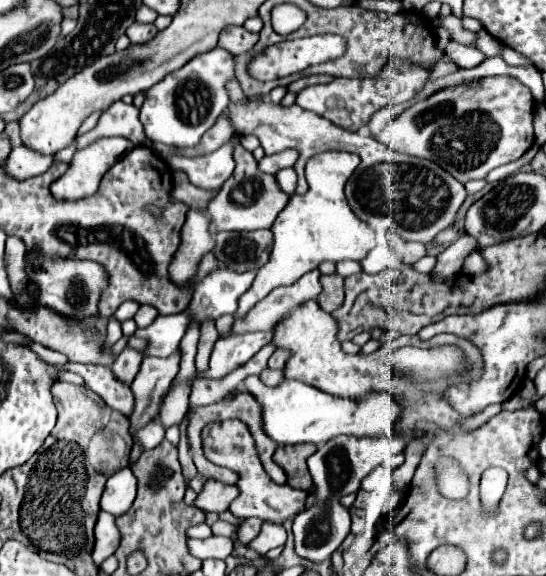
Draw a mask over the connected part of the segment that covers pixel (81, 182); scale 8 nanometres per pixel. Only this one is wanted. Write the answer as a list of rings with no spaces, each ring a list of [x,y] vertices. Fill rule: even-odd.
[[[104,137],[104,139],[98,139],[98,141],[90,143],[84,149],[78,149],[76,155],[72,157],[72,161],[70,161],[70,169],[52,185],[52,195],[60,197],[60,199],[82,199],[82,197],[88,197],[88,195],[96,193],[104,173],[124,153],[128,153],[128,149],[134,149],[134,143],[128,141],[126,137]]]

